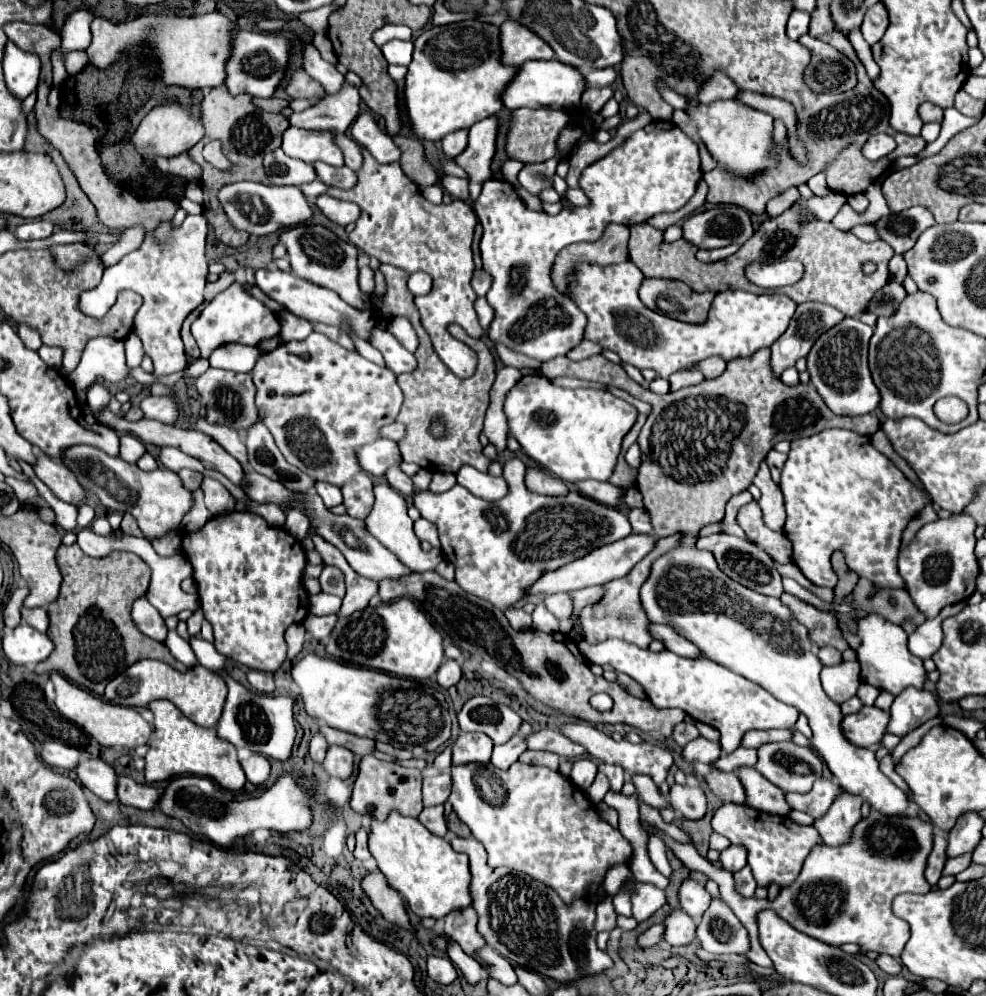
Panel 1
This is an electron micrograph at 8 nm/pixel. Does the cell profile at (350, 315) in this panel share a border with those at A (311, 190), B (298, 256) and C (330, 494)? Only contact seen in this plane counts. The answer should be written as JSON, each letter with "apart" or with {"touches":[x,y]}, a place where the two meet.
{"A":"apart","B":{"touches":[321,286]},"C":"apart"}

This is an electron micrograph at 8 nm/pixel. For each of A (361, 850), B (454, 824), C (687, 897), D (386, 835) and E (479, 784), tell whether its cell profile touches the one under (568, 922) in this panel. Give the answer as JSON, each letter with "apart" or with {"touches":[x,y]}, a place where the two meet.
{"A":"apart","B":{"touches":[462,836]},"C":"apart","D":{"touches":[468,867]},"E":{"touches":[525,874]}}

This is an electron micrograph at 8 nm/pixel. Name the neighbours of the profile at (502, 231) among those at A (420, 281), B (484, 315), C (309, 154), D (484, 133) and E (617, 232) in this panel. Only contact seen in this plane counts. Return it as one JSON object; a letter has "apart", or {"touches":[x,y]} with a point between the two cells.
{"A":"apart","B":{"touches":[492,309]},"C":"apart","D":{"touches":[481,189]},"E":{"touches":[575,243]}}

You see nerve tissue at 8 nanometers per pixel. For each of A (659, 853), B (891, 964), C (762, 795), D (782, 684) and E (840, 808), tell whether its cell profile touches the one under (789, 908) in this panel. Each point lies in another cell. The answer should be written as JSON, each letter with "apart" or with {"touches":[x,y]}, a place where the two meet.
{"A":{"touches":[662,841]},"B":{"touches":[890,955]},"C":"apart","D":{"touches":[891,816]},"E":{"touches":[843,844]}}

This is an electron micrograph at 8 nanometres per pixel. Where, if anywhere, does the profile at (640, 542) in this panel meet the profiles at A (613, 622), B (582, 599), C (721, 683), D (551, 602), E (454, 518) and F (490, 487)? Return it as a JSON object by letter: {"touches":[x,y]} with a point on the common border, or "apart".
{"A":{"touches":[633,565]},"B":{"touches":[585,587]},"C":"apart","D":{"touches":[557,592]},"E":{"touches":[575,559]},"F":"apart"}

